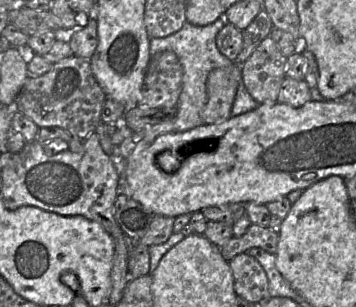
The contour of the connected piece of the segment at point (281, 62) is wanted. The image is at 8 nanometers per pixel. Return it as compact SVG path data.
M266 37L241 65L247 92L259 104L278 102L278 92L285 75L287 57L271 37Z

